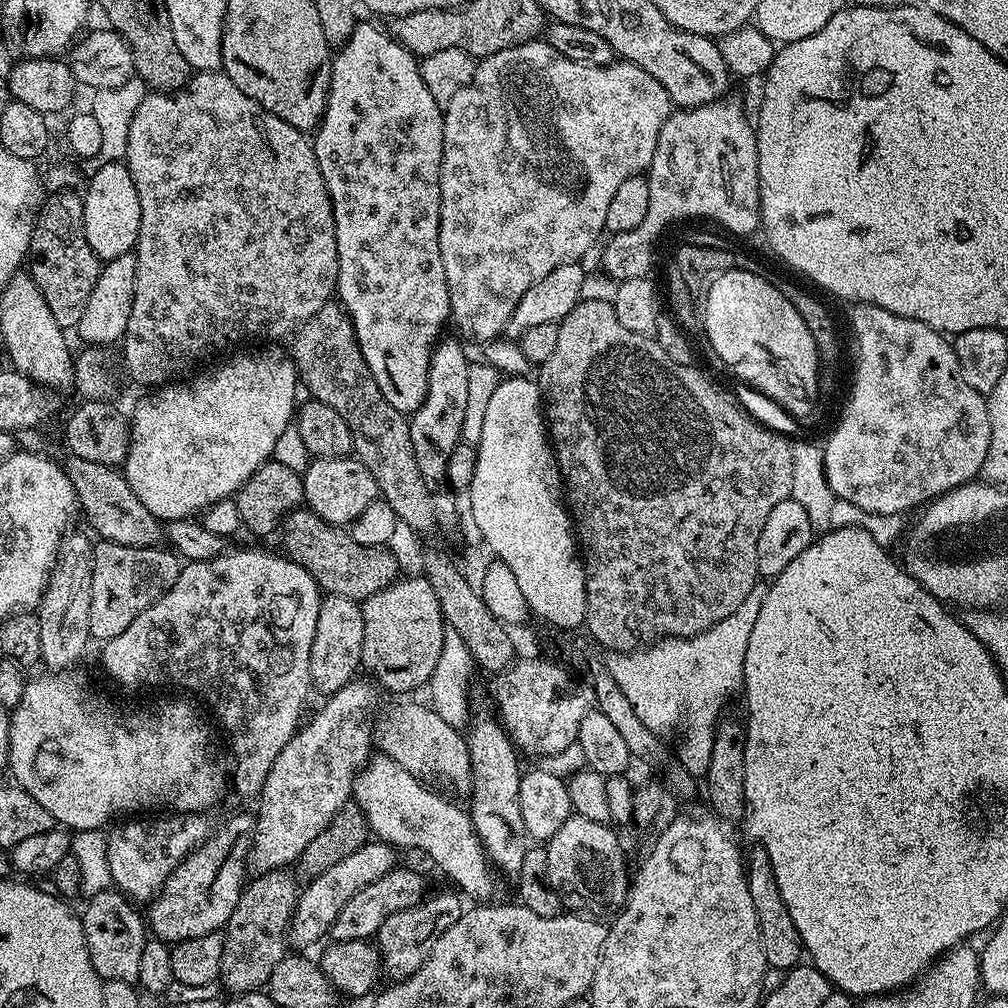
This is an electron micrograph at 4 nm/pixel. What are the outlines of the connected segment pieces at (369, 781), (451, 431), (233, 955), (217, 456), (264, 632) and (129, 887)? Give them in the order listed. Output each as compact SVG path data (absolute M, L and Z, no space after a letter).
M376 754L356 773L356 781L352 783L351 799L362 810L371 835L377 841L383 841L396 850L417 848L418 851L425 852L461 888L459 891L465 897L468 895L472 902L491 901L495 897L492 895L496 892L497 873L474 830L471 815L465 809L463 812L458 805L451 804L446 797L439 796L438 793L431 792L428 788L431 787L425 781L410 774L410 770L402 770L402 766L398 766L398 762L394 762L389 756Z
M441 339L430 358L426 378L426 398L422 398L416 411L411 413L410 442L414 445L414 458L422 478L430 486L447 481L446 462L454 454L454 446L462 443L462 426L466 418L466 401L470 399L470 359L456 340Z
M276 868L273 872L253 875L245 883L238 906L234 906L234 914L230 914L224 932L219 983L224 984L228 994L261 991L267 985L270 974L274 974L274 966L284 960L288 924L292 921L296 900L301 893L298 884L296 888L297 877L290 873Z
M280 346L261 348L264 348L261 352L248 352L245 356L236 356L233 360L228 360L225 364L220 364L217 368L202 373L201 376L193 375L191 377L191 379L193 378L192 385L189 388L180 384L184 382L172 382L167 386L157 387L155 390L149 391L152 393L145 400L138 401L136 409L130 412L132 440L128 444L128 453L124 459L122 471L130 490L134 490L134 494L138 494L138 502L142 502L142 506L146 506L146 510L150 510L150 514L154 514L157 520L167 522L199 517L204 509L214 502L235 497L236 491L246 482L246 478L250 478L250 474L254 474L254 470L258 470L258 466L262 466L267 460L272 459L274 442L278 442L278 438L282 438L282 434L290 427L294 409L298 404L298 399L296 400L298 377L296 364L285 349L283 352Z
M236 548L231 550L225 550L220 555L210 558L209 560L193 560L185 563L181 567L178 574L178 582L174 582L174 586L170 586L170 590L166 594L162 594L162 598L158 598L158 602L154 602L154 606L150 606L146 610L142 610L142 614L138 614L138 618L134 618L134 622L130 622L130 626L126 626L126 630L122 630L122 634L118 634L118 638L110 638L103 641L102 647L104 648L100 652L100 664L104 667L104 672L113 680L116 684L121 684L124 688L160 688L163 684L181 684L188 692L197 692L210 707L216 708L216 716L220 719L220 724L224 727L226 735L232 739L232 772L230 768L230 784L237 788L244 796L255 797L259 793L261 786L266 782L266 774L270 774L270 766L274 766L274 758L278 758L278 754L282 750L282 746L286 746L286 742L290 742L290 738L301 727L302 719L300 715L304 712L304 703L308 700L308 692L312 688L312 679L310 678L310 650L314 646L314 630L318 626L318 610L320 609L320 602L322 599L322 589L314 582L314 578L306 571L302 566L298 566L293 560L289 560L287 555L279 554L280 556L274 556L270 552L263 552L260 548Z
M198 812L160 814L157 820L136 818L133 824L124 824L107 833L106 861L109 863L112 883L133 902L151 902L166 882L166 878L199 844L210 835L208 816Z

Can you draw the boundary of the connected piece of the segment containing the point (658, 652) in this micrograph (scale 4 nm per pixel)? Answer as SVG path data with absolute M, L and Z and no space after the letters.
M759 587L750 590L750 594L746 594L746 602L742 602L742 606L738 606L730 618L722 618L722 622L693 636L669 636L630 652L612 650L607 653L606 667L610 678L618 682L622 694L626 694L630 706L634 706L634 712L638 718L642 718L644 725L654 733L677 732L680 735L678 763L694 778L703 777L707 773L716 725L725 715L724 707L728 699L744 687L746 646L750 646L750 630L754 630L754 622L758 619L762 596L763 591Z

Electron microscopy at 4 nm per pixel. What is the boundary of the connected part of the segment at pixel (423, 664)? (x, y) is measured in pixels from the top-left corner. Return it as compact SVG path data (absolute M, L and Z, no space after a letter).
M423 575L397 578L387 588L362 601L364 641L361 665L373 672L375 683L392 692L412 692L429 683L442 651L444 615Z

